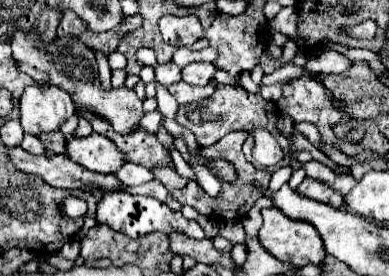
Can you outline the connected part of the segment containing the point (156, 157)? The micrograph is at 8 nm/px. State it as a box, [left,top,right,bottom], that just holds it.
[82,115,176,169]

